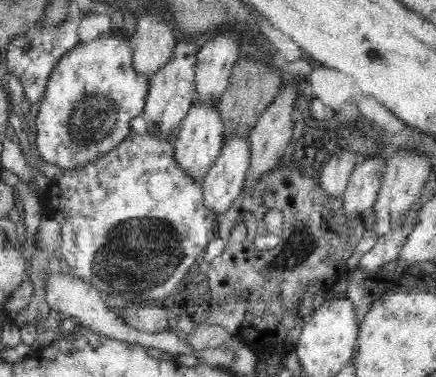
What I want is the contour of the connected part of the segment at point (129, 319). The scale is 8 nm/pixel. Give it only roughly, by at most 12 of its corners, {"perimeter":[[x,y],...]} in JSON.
{"perimeter":[[129,303],[121,316],[140,331],[165,331],[166,307]]}

